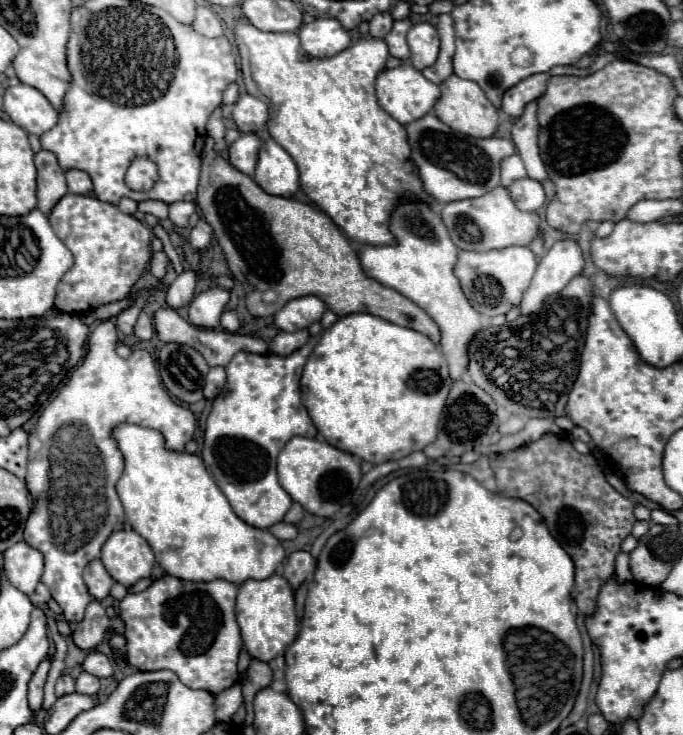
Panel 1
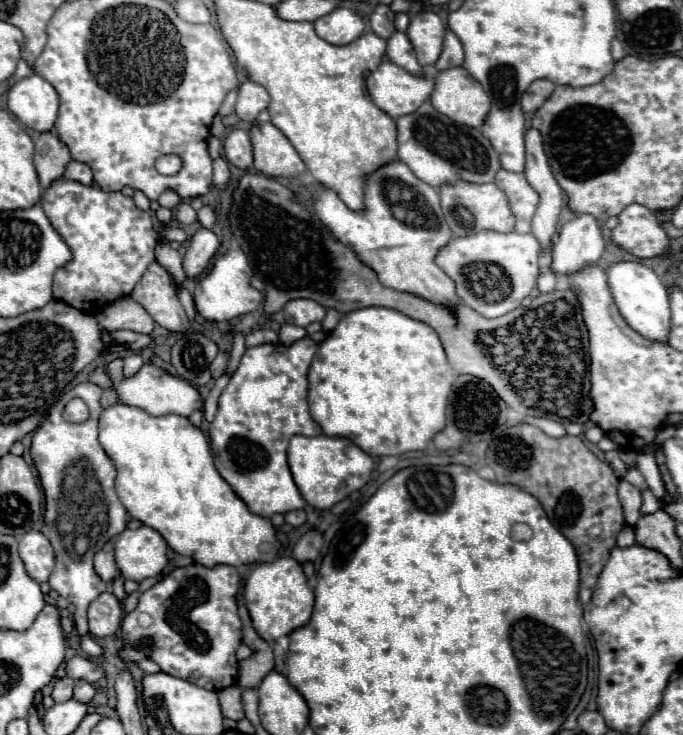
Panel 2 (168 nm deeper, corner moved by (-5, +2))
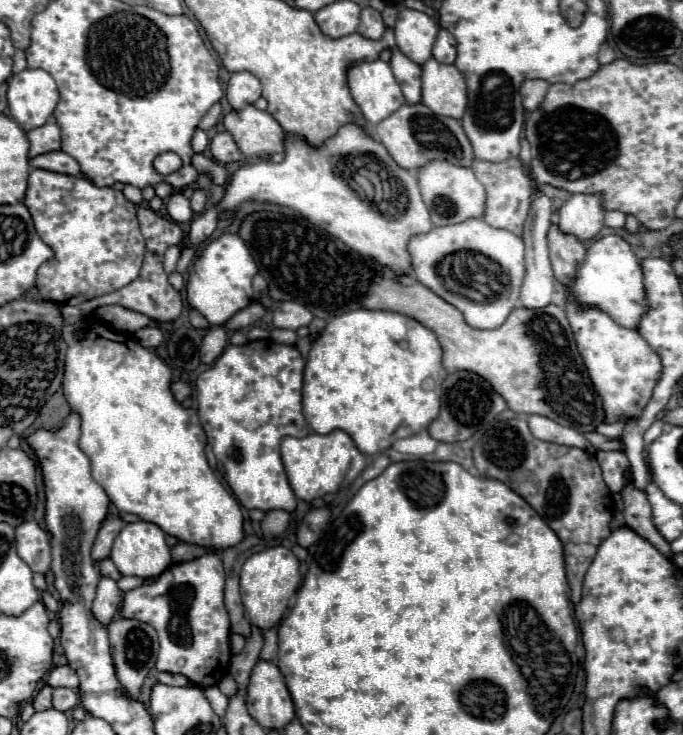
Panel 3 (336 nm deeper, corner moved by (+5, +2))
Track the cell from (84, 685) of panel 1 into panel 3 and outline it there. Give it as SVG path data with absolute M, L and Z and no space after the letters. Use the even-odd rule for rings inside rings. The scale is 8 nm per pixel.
M56 688L52 704L54 704L56 710L66 712L66 710L78 706L78 692L72 690L72 688Z

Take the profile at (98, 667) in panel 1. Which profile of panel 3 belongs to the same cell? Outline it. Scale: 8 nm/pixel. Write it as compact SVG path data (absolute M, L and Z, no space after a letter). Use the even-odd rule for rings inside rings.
M56 666L54 670L50 670L48 678L46 678L46 684L50 684L52 688L58 688L58 686L68 686L68 688L78 688L78 674L68 666Z

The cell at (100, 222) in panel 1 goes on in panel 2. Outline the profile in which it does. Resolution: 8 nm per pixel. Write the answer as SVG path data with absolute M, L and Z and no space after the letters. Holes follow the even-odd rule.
M54 180L42 194L40 200L42 208L46 210L46 216L50 218L50 224L58 234L62 234L62 240L72 250L72 260L58 268L54 274L54 298L62 300L82 312L98 314L102 312L110 302L116 298L128 296L132 288L138 284L142 274L146 272L148 264L154 262L154 250L158 244L158 234L154 230L152 216L140 208L136 208L134 200L130 196L124 196L122 192L104 192L96 184L80 184L70 180Z

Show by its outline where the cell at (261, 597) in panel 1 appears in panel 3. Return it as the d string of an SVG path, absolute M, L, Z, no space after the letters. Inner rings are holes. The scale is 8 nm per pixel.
M274 546L274 548L262 550L258 554L252 554L244 562L242 572L240 572L240 594L242 594L242 604L246 608L246 614L248 614L252 626L266 632L284 618L284 614L290 606L290 600L300 586L298 568L300 568L298 558L284 546Z

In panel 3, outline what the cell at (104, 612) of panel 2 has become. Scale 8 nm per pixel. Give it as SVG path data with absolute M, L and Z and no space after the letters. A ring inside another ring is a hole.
M102 578L96 590L96 598L92 602L92 614L98 622L108 626L112 618L118 614L122 604L122 592L118 590L116 582L110 578Z

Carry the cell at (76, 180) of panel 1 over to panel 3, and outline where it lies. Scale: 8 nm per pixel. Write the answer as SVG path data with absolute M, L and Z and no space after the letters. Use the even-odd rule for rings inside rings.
M62 150L48 152L48 154L32 158L30 166L50 170L50 172L58 172L58 174L68 174L68 176L80 176L80 164L72 156L64 154Z

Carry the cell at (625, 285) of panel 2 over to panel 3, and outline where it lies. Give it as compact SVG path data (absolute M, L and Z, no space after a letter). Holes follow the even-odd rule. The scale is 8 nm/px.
M604 236L592 242L586 252L586 260L576 272L576 280L570 286L580 304L600 306L620 326L638 328L642 316L648 312L648 298L644 288L644 274L638 258L630 250L630 244L620 236Z

